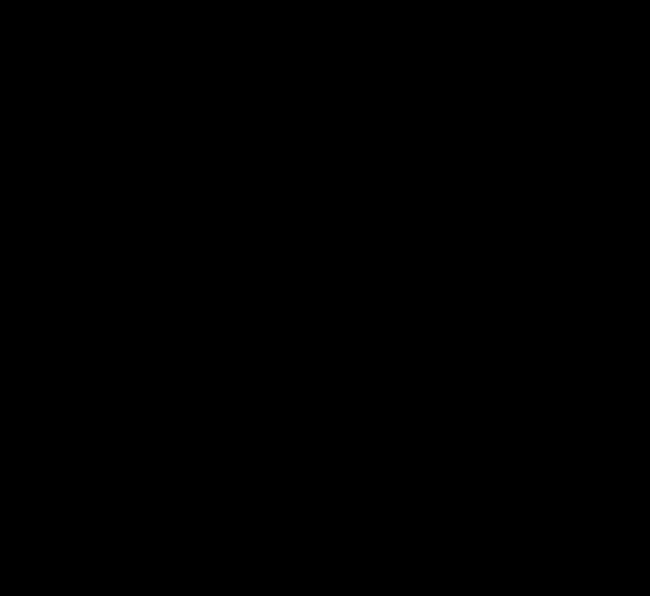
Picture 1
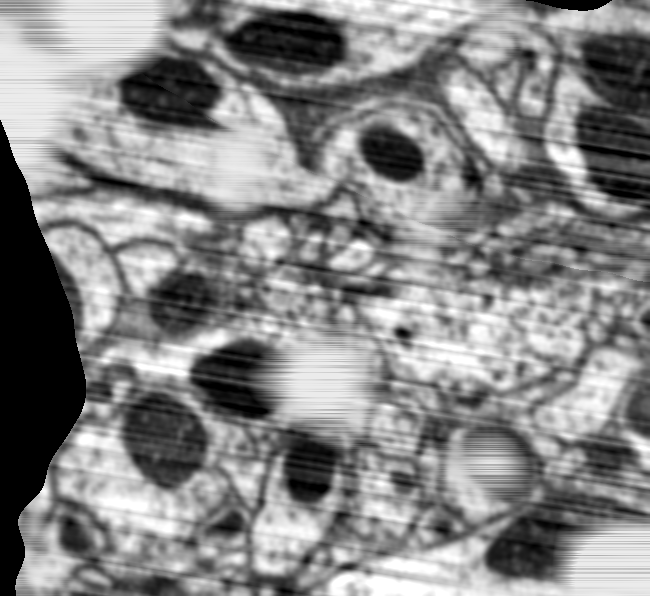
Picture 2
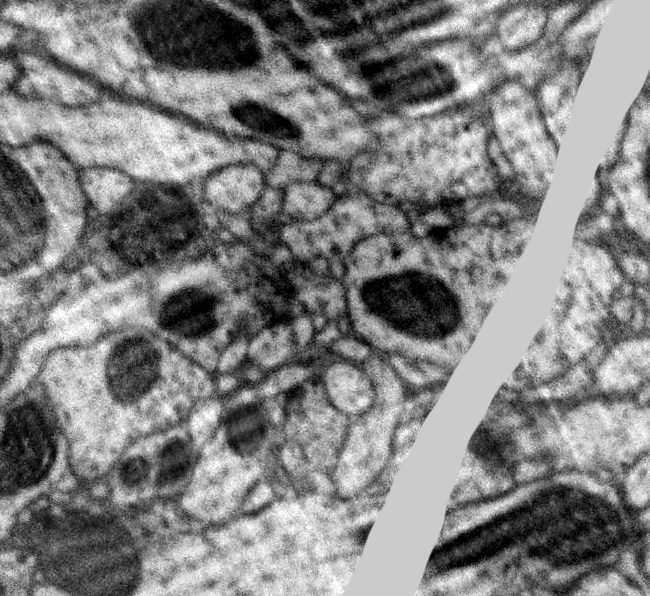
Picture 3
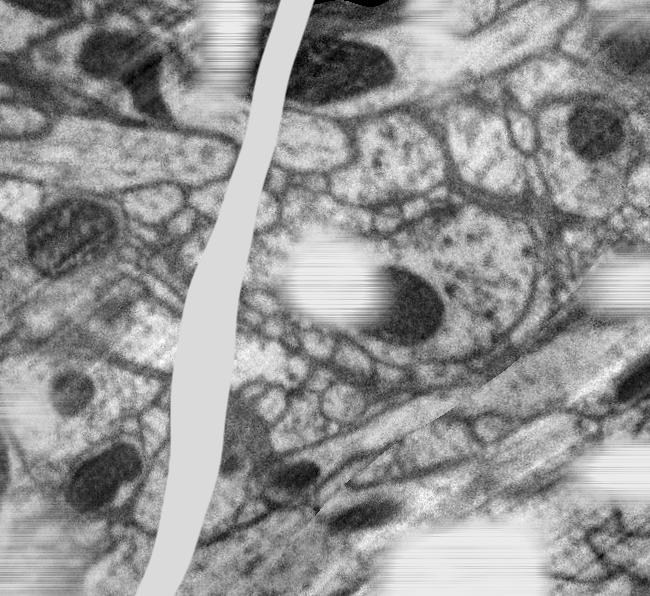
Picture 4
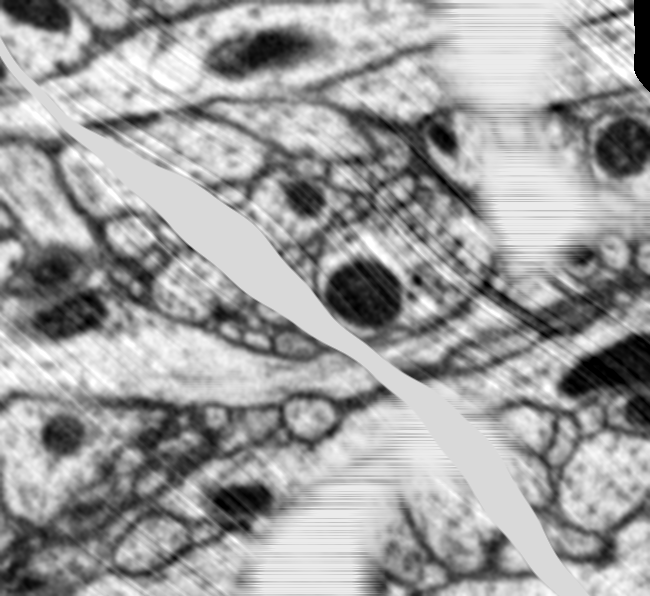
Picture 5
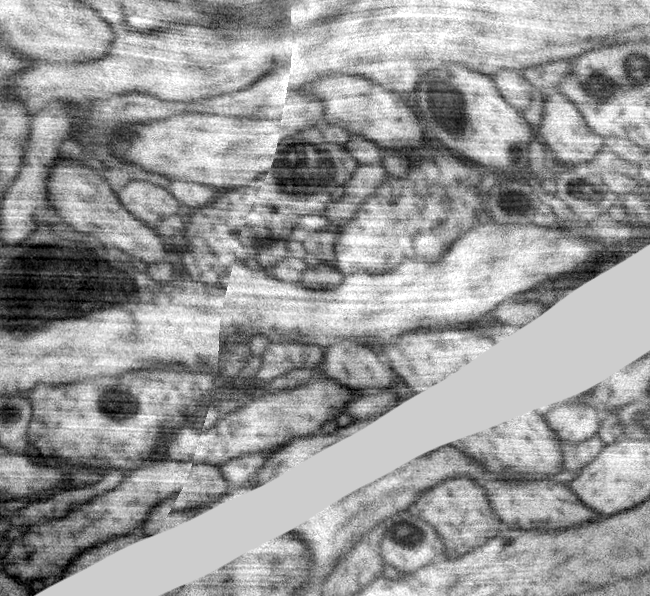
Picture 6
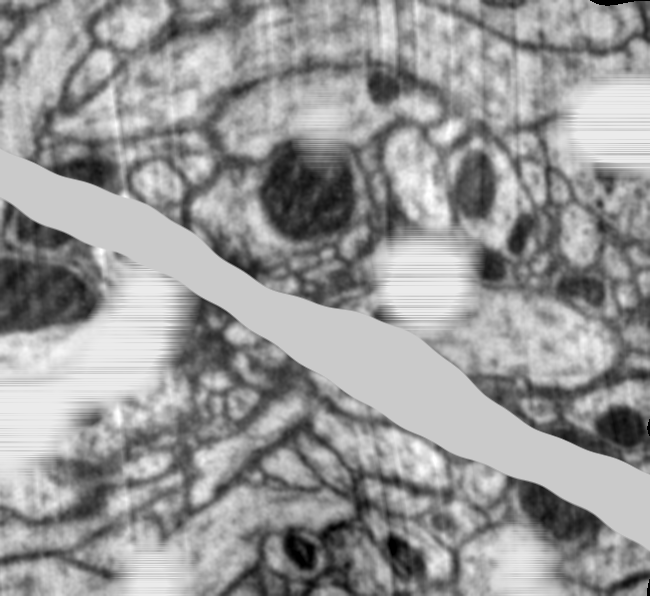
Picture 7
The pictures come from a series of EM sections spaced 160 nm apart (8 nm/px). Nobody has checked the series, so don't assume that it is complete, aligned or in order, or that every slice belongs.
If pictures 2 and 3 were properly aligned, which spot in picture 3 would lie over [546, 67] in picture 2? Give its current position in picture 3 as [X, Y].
[568, 53]

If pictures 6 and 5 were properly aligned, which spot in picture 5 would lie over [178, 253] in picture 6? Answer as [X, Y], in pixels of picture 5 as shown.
[154, 289]

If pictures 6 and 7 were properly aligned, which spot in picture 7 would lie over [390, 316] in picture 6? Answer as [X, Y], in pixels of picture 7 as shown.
[343, 413]

